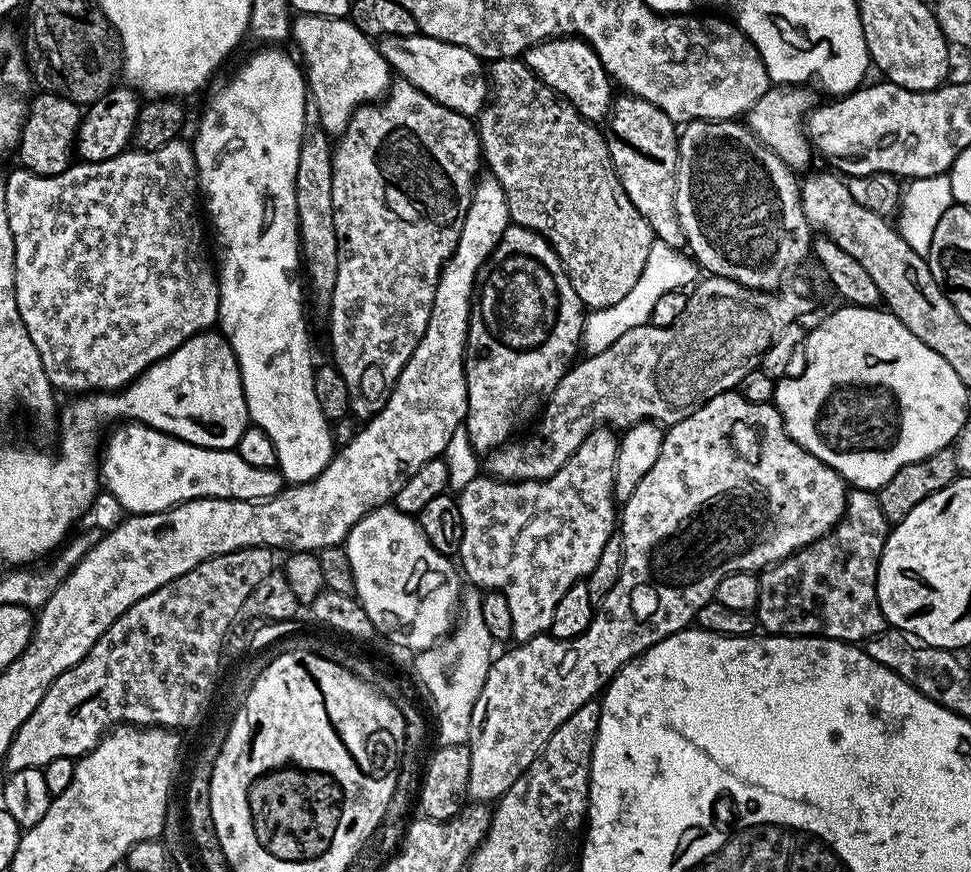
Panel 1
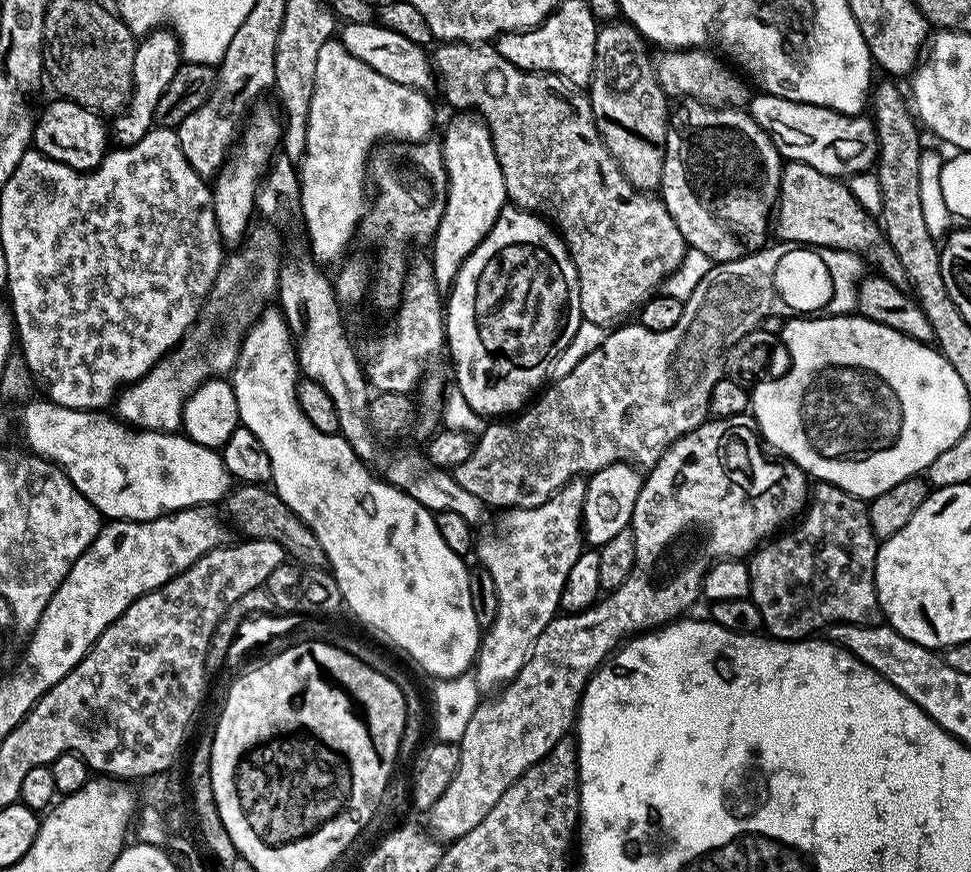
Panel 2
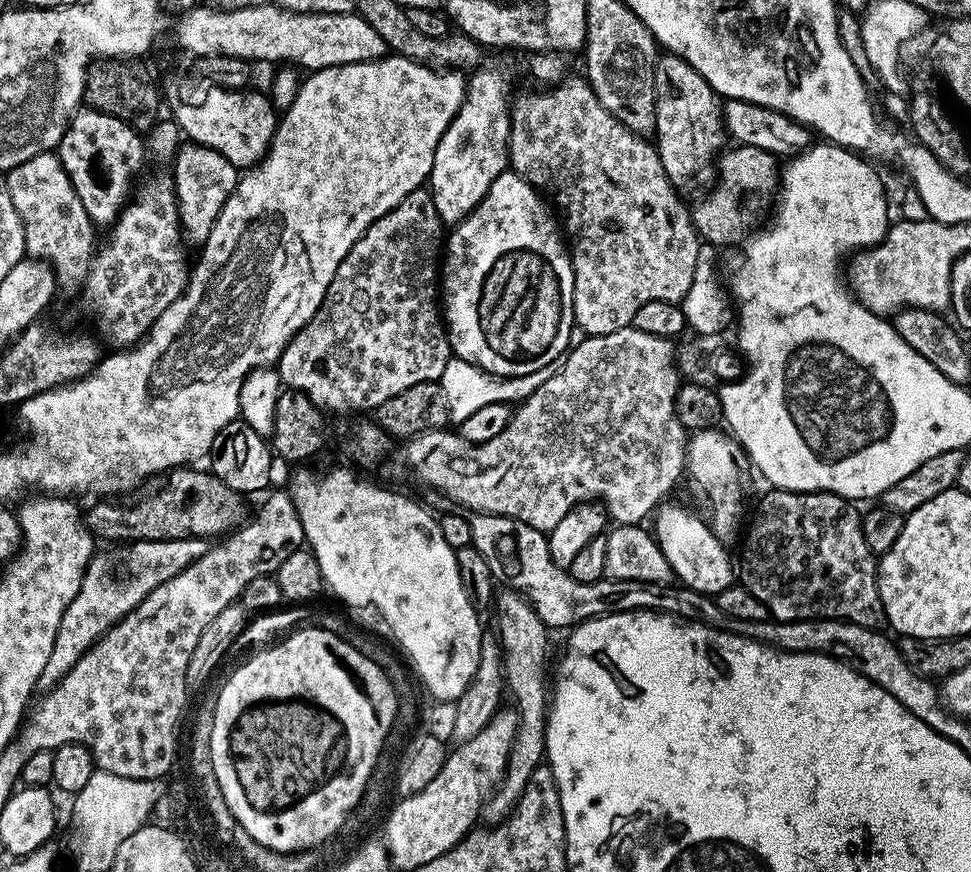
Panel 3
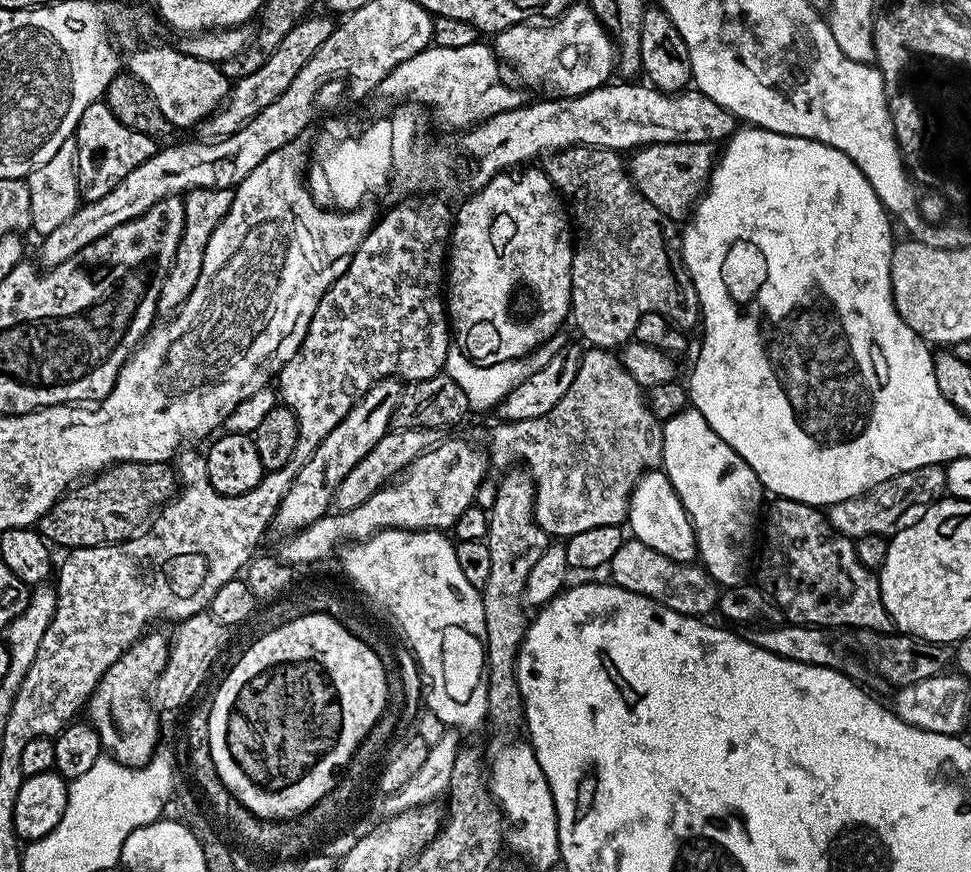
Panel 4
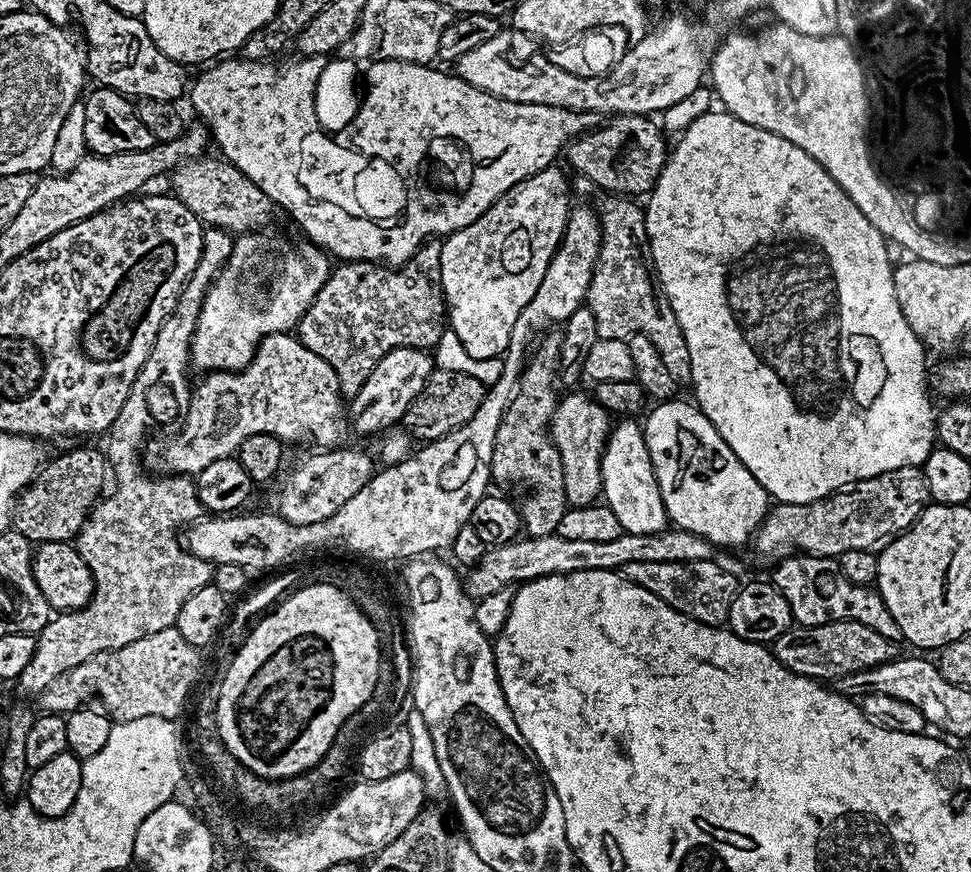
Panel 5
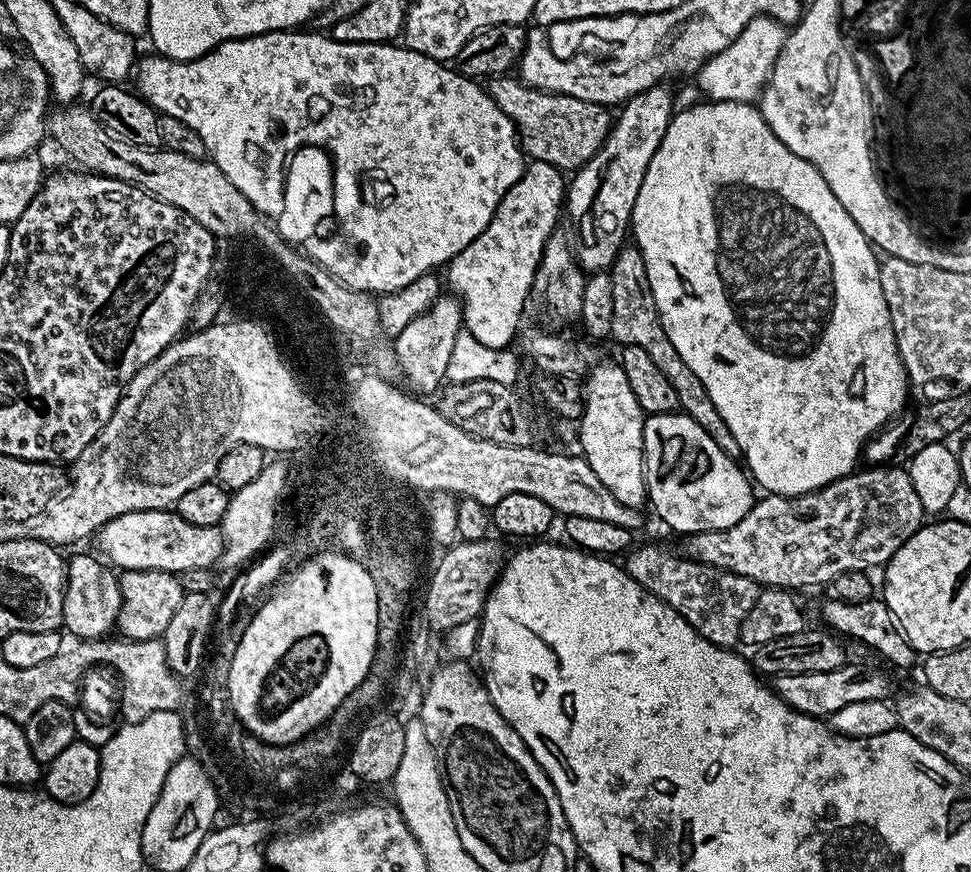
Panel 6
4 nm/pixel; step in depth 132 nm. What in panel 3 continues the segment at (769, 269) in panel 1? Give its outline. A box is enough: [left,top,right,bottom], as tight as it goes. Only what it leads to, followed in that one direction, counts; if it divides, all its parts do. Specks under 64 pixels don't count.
[654,54,726,193]

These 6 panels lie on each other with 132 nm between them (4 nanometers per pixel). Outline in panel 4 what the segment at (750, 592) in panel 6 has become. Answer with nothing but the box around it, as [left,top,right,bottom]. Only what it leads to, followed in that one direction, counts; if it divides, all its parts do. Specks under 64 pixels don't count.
[606,538,721,618]

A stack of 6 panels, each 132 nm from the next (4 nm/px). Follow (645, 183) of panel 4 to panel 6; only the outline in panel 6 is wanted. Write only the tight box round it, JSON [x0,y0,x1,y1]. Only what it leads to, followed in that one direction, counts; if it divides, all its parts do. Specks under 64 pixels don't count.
[487,74,614,170]

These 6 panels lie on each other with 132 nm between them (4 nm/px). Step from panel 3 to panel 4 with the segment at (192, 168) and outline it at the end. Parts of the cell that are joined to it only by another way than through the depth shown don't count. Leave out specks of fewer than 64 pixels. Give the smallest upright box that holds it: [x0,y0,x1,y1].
[156,188,234,320]

